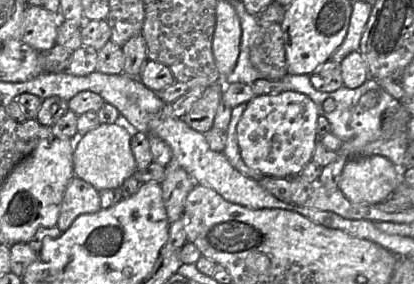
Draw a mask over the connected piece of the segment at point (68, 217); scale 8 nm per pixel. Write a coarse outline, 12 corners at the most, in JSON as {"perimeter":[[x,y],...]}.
{"perimeter":[[73,177],[56,226],[63,233],[78,216],[100,209],[99,191]]}

